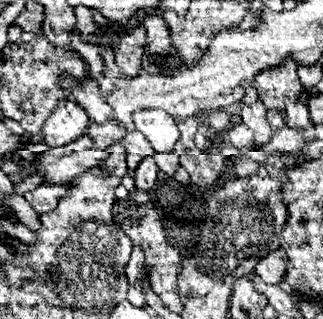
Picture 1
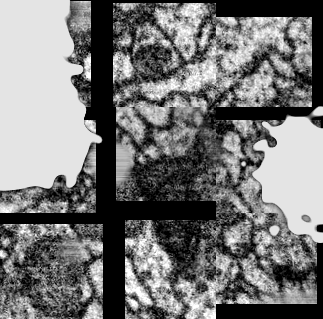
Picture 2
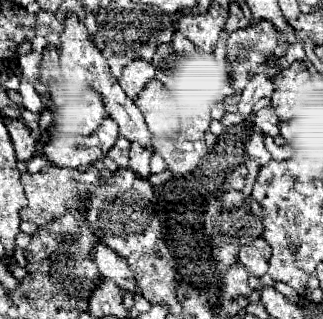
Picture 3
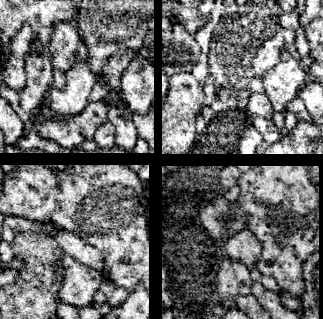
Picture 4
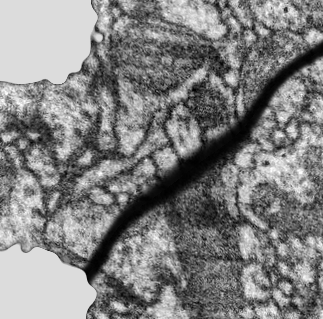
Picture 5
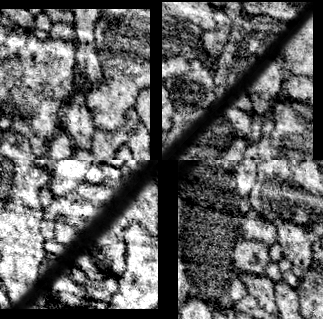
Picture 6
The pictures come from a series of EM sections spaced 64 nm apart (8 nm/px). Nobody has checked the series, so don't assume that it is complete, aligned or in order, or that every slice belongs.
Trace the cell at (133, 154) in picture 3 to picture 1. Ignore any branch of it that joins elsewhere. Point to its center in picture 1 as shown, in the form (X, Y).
(146, 176)

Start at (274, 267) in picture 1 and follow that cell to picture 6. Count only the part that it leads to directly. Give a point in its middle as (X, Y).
(254, 227)

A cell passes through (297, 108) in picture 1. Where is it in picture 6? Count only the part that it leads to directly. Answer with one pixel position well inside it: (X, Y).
(298, 89)

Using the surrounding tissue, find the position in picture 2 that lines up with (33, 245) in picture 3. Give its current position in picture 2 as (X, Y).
(13, 257)

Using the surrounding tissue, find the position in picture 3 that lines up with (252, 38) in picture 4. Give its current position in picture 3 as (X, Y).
(258, 53)

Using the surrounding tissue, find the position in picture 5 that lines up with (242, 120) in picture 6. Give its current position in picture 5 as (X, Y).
(261, 131)

